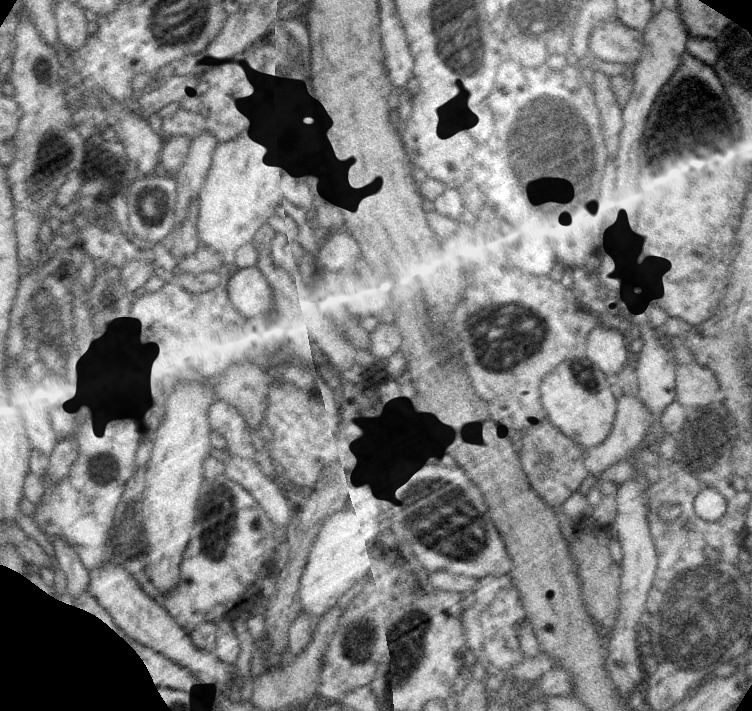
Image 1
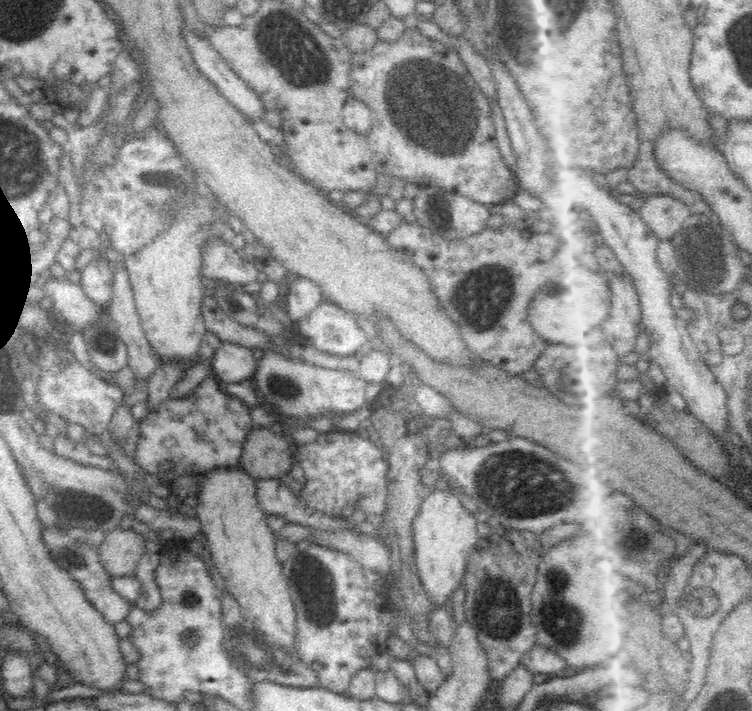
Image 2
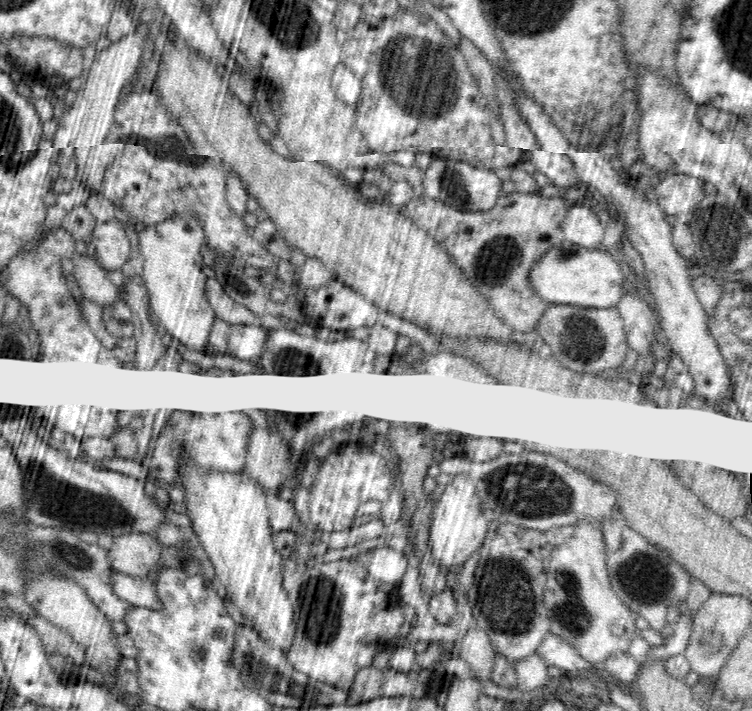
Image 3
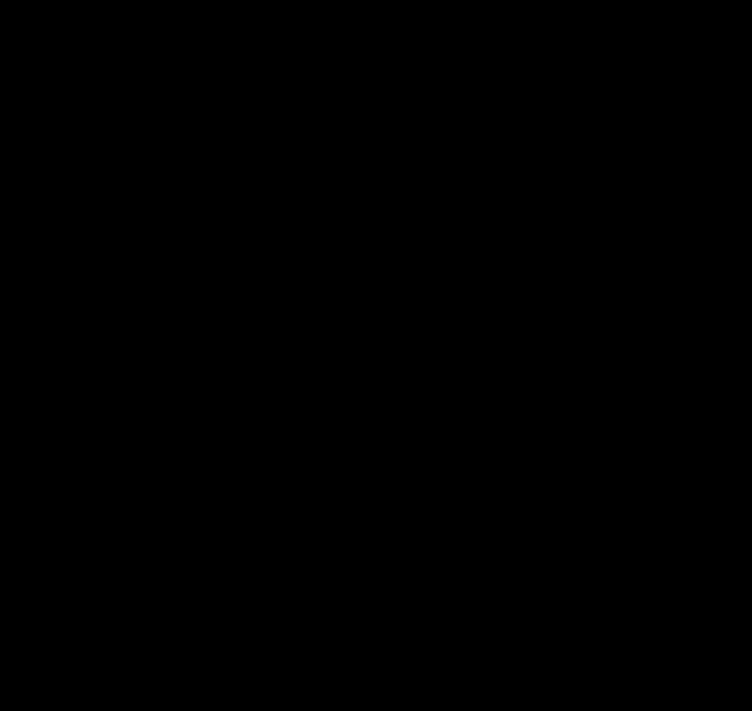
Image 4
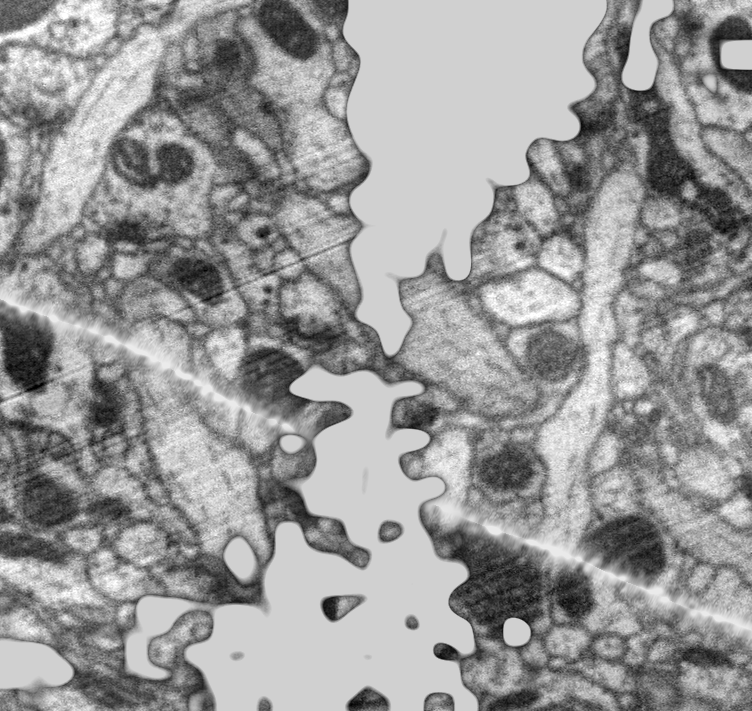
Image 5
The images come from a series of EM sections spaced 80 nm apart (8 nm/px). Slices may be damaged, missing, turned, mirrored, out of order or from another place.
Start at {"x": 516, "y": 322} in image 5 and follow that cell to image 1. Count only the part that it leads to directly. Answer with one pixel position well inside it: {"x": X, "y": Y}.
{"x": 576, "y": 396}

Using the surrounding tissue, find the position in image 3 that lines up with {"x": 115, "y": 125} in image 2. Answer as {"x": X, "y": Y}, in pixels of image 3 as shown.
{"x": 104, "y": 93}

